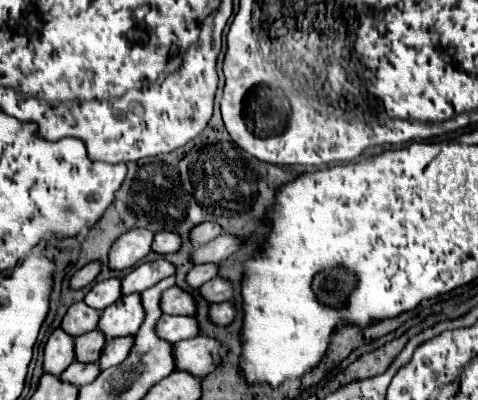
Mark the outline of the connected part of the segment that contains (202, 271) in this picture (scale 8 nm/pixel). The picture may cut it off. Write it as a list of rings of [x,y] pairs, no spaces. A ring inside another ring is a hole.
[[[201,264],[201,266],[193,266],[187,272],[185,280],[187,280],[187,284],[191,288],[199,288],[199,286],[203,286],[207,280],[211,280],[215,276],[217,276],[217,266],[215,264]]]

